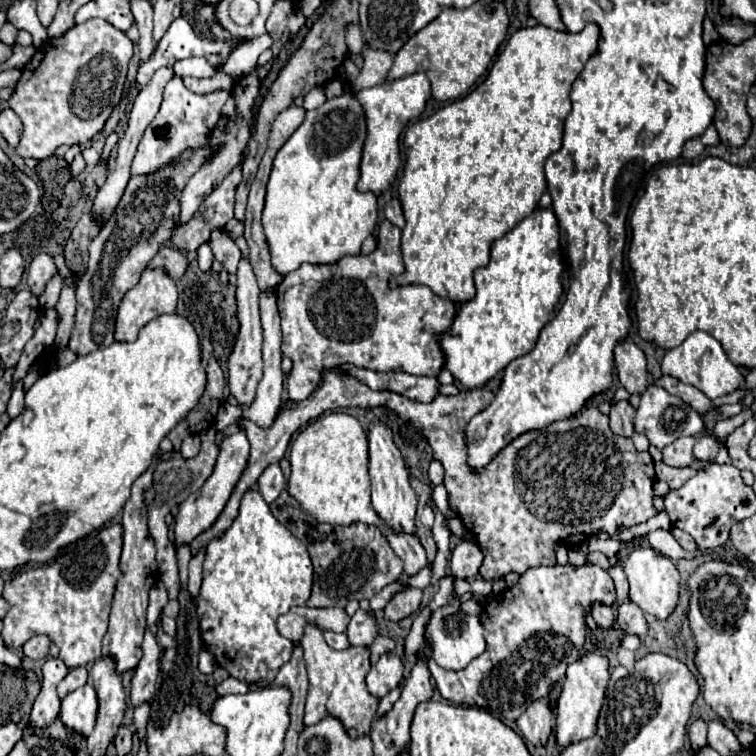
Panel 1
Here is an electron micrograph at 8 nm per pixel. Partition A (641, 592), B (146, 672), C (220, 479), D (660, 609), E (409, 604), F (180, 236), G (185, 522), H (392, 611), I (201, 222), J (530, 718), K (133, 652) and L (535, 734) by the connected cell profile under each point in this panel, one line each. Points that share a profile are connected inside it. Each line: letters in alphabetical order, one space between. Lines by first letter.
A D
B
C G
E H
F I
J L
K

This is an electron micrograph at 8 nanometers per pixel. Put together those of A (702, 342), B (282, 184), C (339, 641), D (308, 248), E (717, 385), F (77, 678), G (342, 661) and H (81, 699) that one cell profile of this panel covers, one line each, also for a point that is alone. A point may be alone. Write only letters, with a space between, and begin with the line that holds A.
A E
B D
C
F
G
H

